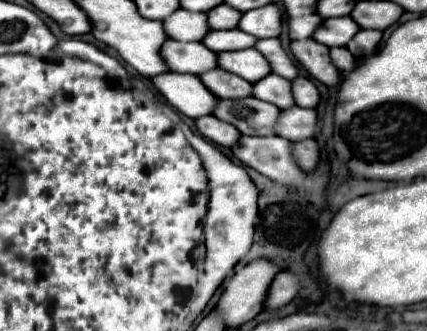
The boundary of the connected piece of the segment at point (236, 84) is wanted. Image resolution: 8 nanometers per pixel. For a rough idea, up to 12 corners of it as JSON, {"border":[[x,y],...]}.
{"border":[[219,67],[199,75],[219,99],[251,95],[251,83]]}

